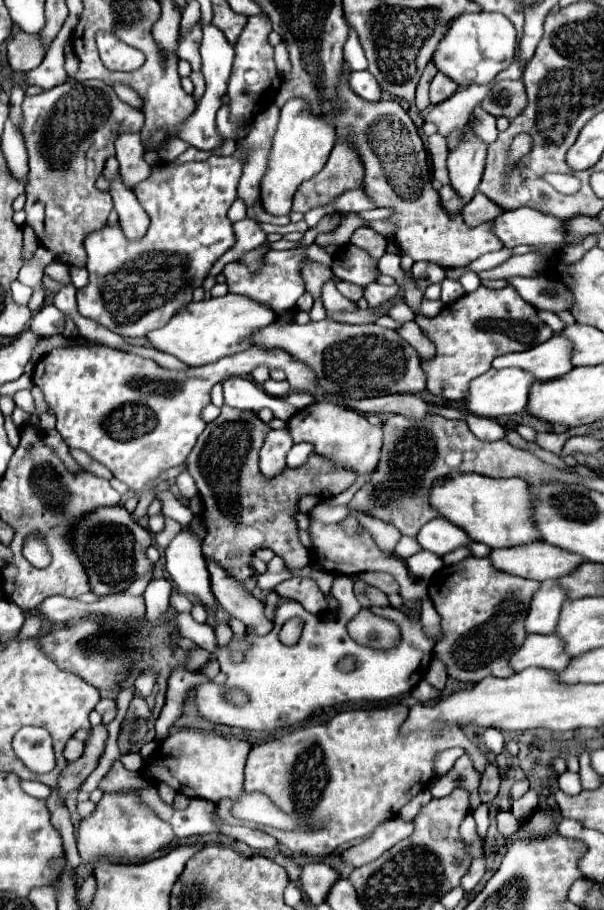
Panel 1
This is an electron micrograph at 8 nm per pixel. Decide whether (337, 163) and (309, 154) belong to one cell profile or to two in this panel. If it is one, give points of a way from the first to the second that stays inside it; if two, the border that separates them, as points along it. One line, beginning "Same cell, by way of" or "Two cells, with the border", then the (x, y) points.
Two cells, with the border (291, 212), (296, 190), (306, 180), (316, 177), (316, 174), (319, 174), (324, 169), (334, 147), (336, 134)

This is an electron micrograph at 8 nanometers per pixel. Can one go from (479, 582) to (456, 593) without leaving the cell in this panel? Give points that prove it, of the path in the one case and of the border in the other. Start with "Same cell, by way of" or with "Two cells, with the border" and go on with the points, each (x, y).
Same cell, by way of (467, 585)

